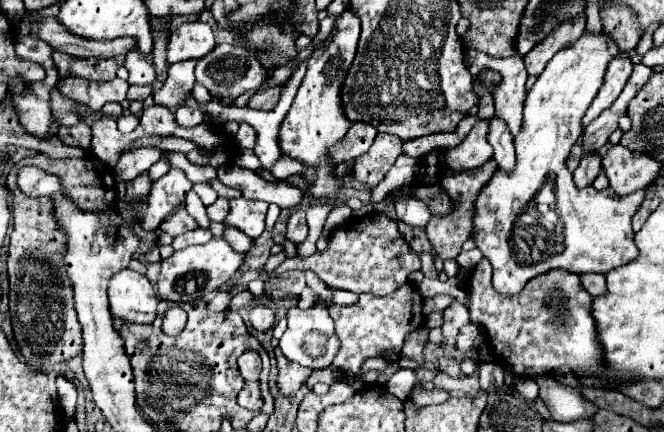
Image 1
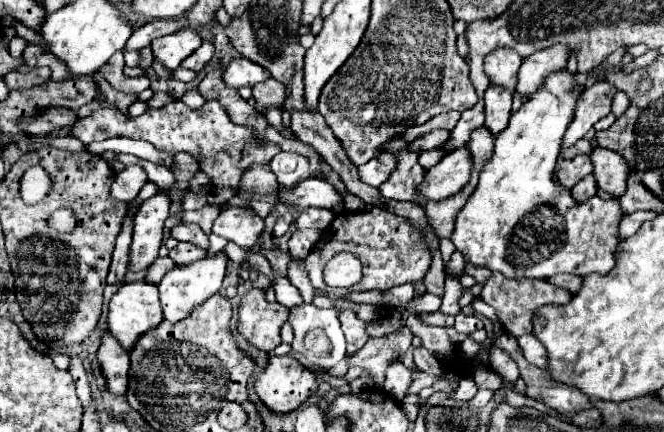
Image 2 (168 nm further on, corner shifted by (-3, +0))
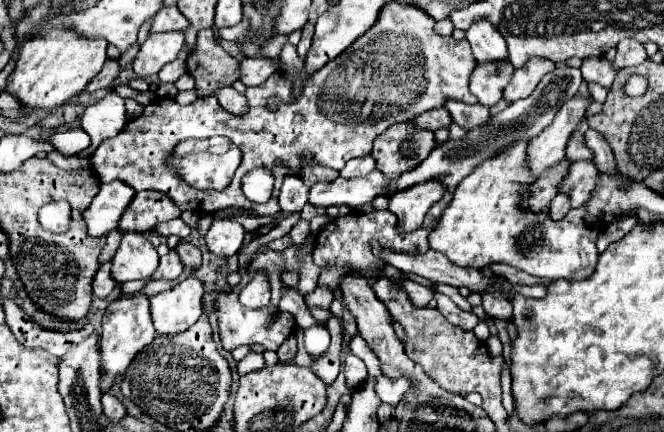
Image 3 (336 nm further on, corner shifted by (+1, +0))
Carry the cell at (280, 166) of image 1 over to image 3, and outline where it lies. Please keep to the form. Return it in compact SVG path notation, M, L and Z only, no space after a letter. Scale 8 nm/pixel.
M286 176L278 202L282 212L292 214L292 212L300 212L308 203L309 188L298 178L298 176Z

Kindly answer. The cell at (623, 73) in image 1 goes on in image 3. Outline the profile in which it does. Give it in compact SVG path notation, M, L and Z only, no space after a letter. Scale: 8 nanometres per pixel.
M588 96L584 98L570 98L566 104L558 110L558 116L554 122L542 130L534 140L528 142L526 150L526 164L534 178L542 176L548 168L558 164L564 158L566 142L570 134L578 128L578 122L584 118L588 108Z

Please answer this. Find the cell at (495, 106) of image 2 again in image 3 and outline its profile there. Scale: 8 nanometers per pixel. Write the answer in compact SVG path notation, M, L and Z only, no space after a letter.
M510 60L478 62L470 74L470 92L484 106L494 106L502 100L502 92L514 74Z

